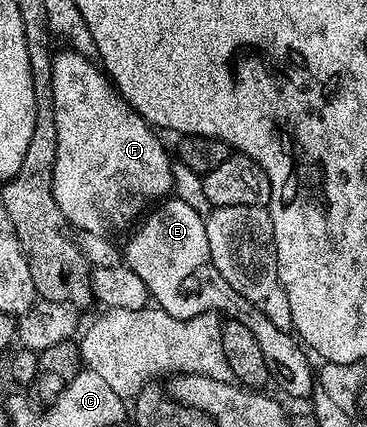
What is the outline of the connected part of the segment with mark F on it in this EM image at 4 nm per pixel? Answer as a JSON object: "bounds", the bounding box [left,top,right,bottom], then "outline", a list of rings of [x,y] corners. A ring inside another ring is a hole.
{"bounds":[51,49,173,237],"outline":[[[66,49],[54,56],[51,61],[51,88],[53,89],[53,121],[57,127],[57,153],[53,161],[53,197],[61,209],[64,219],[72,228],[76,227],[76,232],[97,233],[108,237],[119,237],[123,230],[134,228],[140,222],[141,216],[152,205],[168,198],[173,191],[173,180],[171,177],[171,168],[173,166],[172,156],[163,148],[163,143],[159,140],[160,132],[151,124],[144,121],[142,117],[134,111],[123,99],[122,95],[115,90],[110,78],[94,62],[87,60],[88,56],[82,51]]]}

